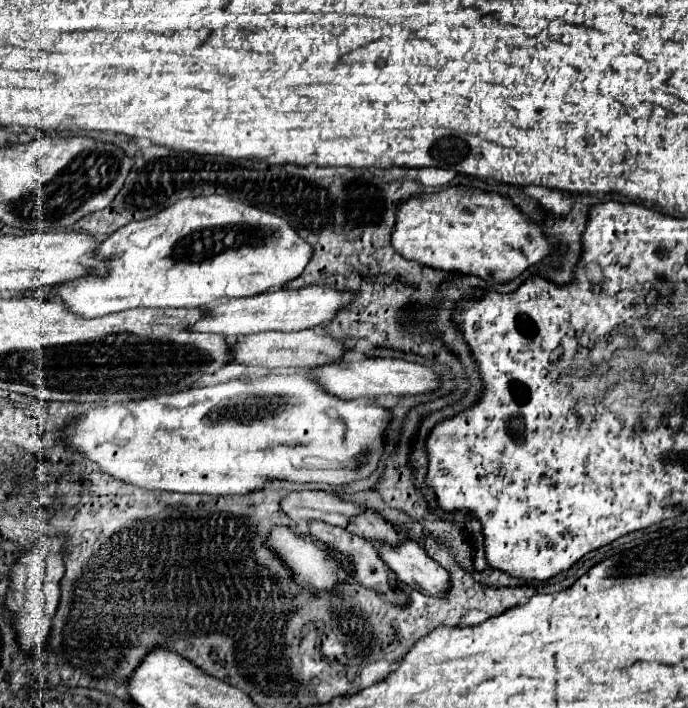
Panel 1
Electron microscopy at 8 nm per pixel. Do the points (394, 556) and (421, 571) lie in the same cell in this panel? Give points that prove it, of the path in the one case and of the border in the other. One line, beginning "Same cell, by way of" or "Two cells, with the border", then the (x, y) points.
Same cell, by way of (420, 565)

